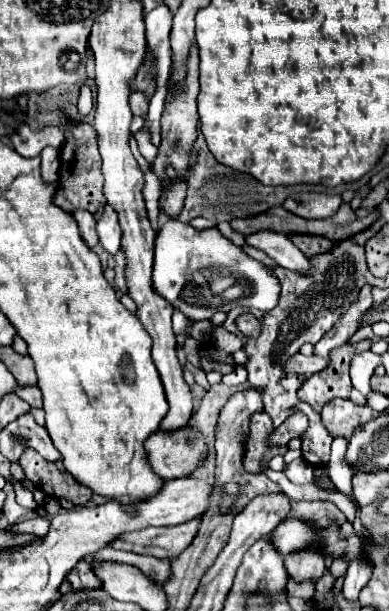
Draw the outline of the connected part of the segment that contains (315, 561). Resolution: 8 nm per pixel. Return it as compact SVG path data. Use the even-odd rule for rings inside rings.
M295 553L295 557L285 557L285 569L297 583L317 583L325 573L325 561L319 557L319 553Z

